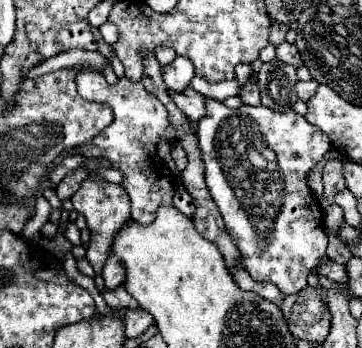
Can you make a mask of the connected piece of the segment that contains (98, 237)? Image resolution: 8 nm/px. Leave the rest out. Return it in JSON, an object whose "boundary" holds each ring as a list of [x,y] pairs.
{"boundary":[[[90,170],[88,178],[80,184],[80,188],[74,192],[74,196],[70,200],[76,208],[76,212],[86,216],[88,228],[92,232],[86,260],[92,264],[94,272],[100,274],[102,264],[104,264],[106,256],[110,254],[110,240],[114,238],[114,232],[118,232],[118,228],[122,228],[122,224],[126,224],[126,220],[130,220],[130,198],[126,196],[126,190],[120,184],[112,184],[112,182],[104,180],[96,170]]]}

